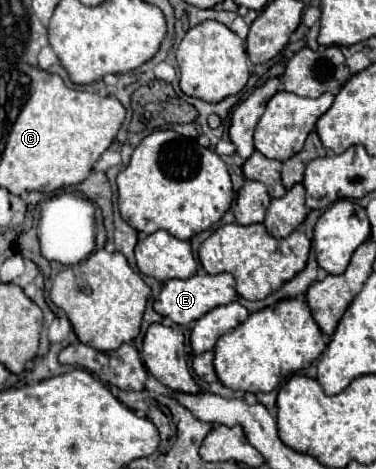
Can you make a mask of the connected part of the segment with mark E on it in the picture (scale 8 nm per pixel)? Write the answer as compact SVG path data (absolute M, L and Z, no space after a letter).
M196 274L188 280L168 280L160 292L160 296L154 302L154 310L170 320L174 320L180 326L188 326L202 318L206 312L210 312L216 306L228 304L236 300L236 290L234 290L234 278L232 274Z

